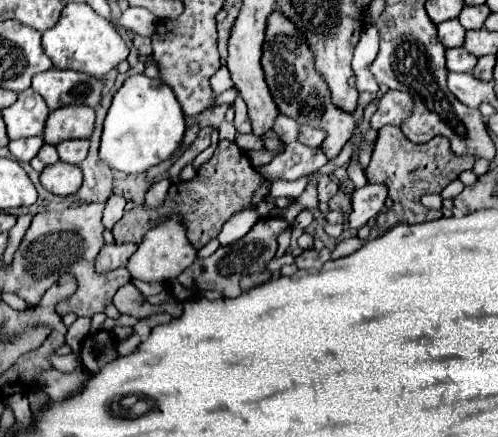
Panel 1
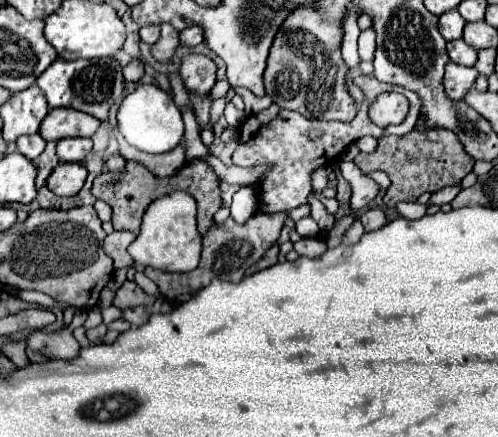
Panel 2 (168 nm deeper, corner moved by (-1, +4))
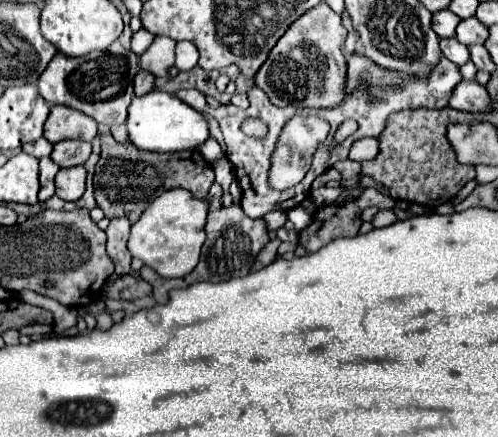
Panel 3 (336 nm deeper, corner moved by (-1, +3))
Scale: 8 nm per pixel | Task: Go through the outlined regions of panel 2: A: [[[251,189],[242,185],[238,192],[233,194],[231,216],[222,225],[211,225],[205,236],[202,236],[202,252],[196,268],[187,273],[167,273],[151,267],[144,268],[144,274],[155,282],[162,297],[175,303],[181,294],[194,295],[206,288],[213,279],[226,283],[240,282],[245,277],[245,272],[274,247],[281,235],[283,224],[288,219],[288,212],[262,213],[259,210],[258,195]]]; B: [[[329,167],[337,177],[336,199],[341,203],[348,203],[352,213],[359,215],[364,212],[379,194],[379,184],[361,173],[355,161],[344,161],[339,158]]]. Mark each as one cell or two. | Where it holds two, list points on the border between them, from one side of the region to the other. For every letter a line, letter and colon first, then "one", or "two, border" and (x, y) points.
A: two, border (258, 210), (241, 224), (229, 217)
B: two, border (339, 160), (338, 168), (341, 176), (350, 186), (351, 193), (348, 203)

